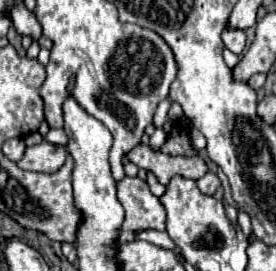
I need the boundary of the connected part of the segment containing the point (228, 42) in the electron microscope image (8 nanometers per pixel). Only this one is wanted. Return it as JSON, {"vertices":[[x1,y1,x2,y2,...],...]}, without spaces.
{"vertices":[[224,30,222,32,222,42,224,46,234,52,234,54,242,54,244,46,246,46,246,34,244,32,238,32,238,30]]}

